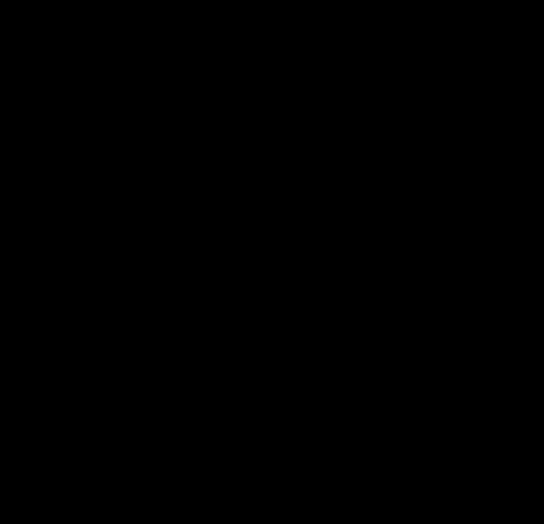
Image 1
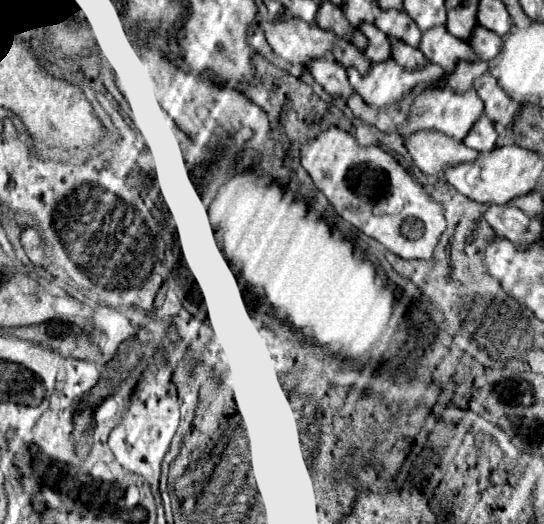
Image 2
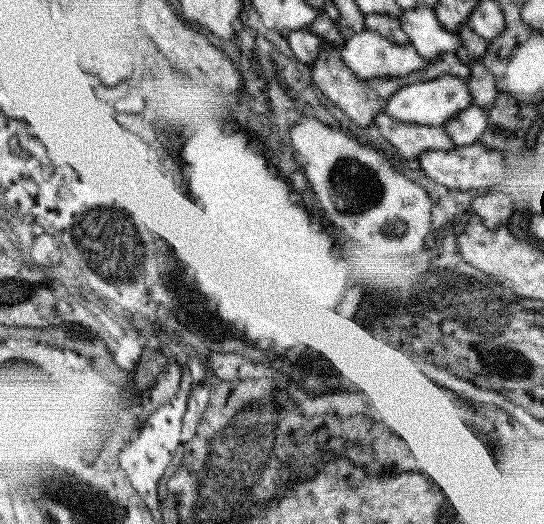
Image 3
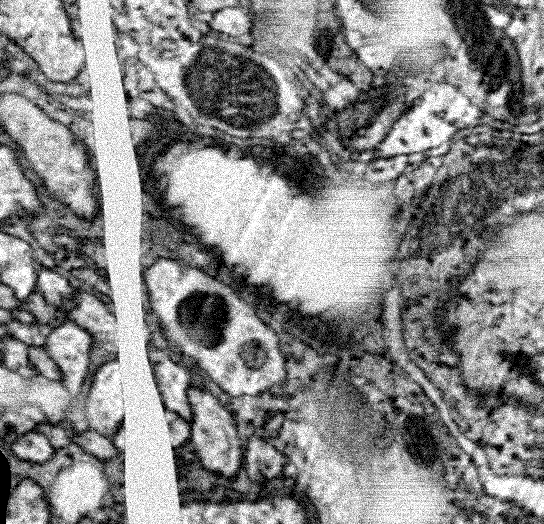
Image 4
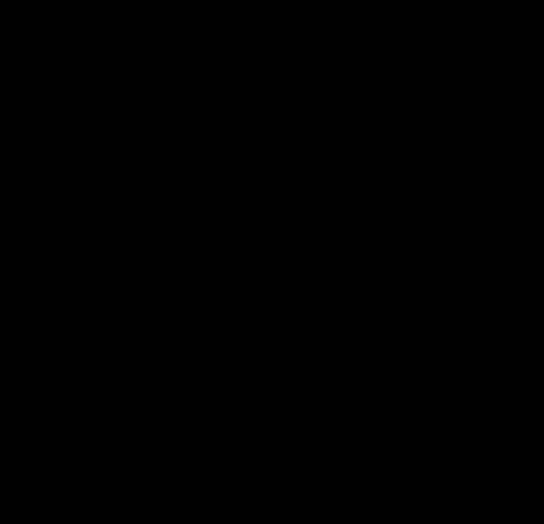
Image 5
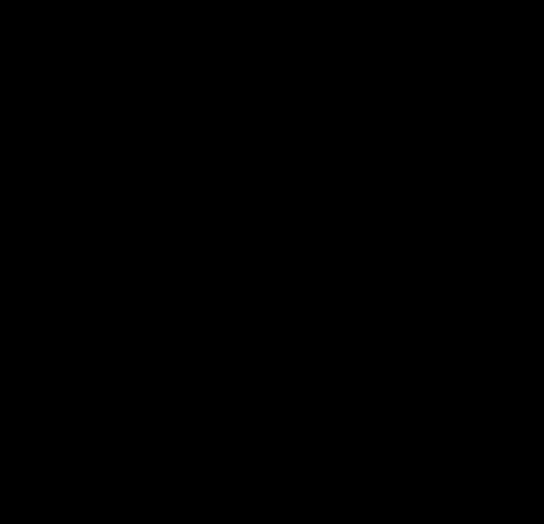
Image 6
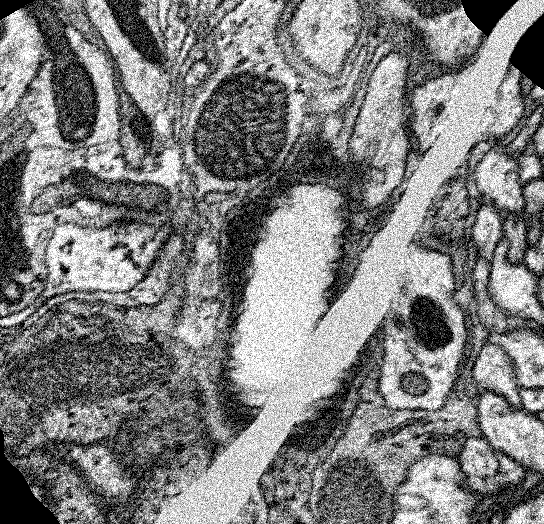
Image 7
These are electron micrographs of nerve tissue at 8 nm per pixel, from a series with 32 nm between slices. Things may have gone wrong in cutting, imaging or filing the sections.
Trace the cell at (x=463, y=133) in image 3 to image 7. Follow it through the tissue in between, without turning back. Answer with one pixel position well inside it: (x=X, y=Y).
(x=536, y=401)

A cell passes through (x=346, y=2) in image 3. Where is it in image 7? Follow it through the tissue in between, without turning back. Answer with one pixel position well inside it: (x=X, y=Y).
(x=540, y=258)

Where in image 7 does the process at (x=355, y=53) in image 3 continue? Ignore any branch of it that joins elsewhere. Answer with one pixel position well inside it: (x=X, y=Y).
(x=513, y=292)

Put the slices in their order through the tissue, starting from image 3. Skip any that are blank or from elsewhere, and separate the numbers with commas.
3, 4, 2, 7

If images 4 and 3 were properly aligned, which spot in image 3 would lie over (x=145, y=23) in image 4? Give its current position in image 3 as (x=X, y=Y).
(x=36, y=176)

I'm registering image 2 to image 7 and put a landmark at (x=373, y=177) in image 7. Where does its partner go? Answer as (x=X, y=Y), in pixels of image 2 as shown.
(x=244, y=138)

